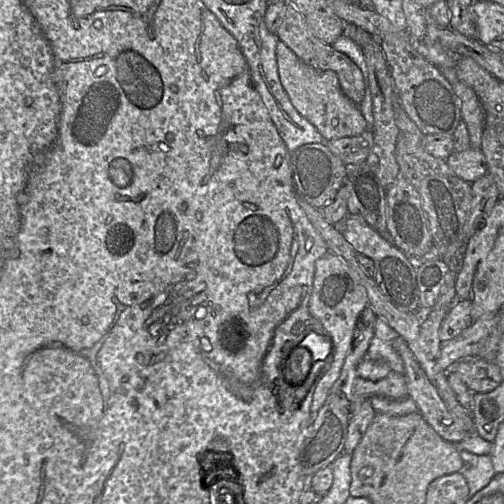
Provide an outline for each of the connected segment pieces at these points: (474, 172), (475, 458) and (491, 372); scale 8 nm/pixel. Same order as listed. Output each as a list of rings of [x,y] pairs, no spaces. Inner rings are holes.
[[[470,147],[461,152],[453,151],[446,160],[451,170],[469,183],[488,173],[487,161],[481,149]]]
[[[460,450],[463,466],[459,472],[466,478],[470,498],[489,484],[496,475],[490,455],[476,455]]]
[[[468,357],[450,366],[447,372],[456,372],[466,386],[475,393],[490,392],[502,382],[499,366],[482,357]]]

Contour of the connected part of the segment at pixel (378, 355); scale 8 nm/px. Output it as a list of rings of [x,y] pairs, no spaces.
[[[377,317],[375,322],[375,333],[371,339],[367,355],[369,359],[386,363],[393,371],[404,374],[405,368],[399,354],[395,351],[392,343],[397,333],[387,322]]]

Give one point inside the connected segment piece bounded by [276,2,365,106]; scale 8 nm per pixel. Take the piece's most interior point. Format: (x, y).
(294, 32)

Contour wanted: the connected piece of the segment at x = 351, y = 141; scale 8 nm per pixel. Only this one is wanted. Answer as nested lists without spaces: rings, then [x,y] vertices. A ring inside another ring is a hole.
[[[367,129],[360,135],[326,141],[328,148],[347,166],[356,166],[366,161],[374,144],[374,135]]]

